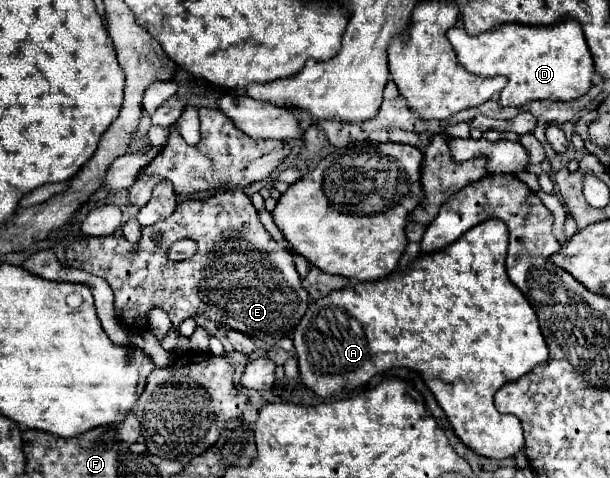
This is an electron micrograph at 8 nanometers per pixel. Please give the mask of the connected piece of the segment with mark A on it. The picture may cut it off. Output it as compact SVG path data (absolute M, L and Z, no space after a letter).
M490 218L486 222L480 222L476 228L470 228L464 236L460 236L460 240L452 242L448 248L440 250L440 252L432 252L432 254L420 254L416 256L416 260L410 264L410 270L406 272L394 272L388 278L376 280L376 282L358 282L356 286L348 286L344 290L336 290L330 296L324 296L316 302L310 304L308 312L302 316L300 324L296 326L298 330L294 332L294 346L296 346L296 356L298 356L298 368L300 368L300 376L302 382L312 388L318 396L334 396L340 394L344 390L352 390L352 388L360 388L364 386L374 374L382 374L388 368L410 368L416 372L424 374L424 382L426 386L432 390L434 398L438 400L440 408L446 412L456 436L468 446L472 448L476 454L488 456L488 458L512 458L516 452L520 452L524 448L524 434L522 434L522 424L520 420L516 420L516 416L512 414L500 414L494 406L494 394L496 390L500 390L504 384L518 380L520 376L532 372L536 366L544 364L548 360L548 348L544 342L544 336L540 332L538 326L538 318L536 312L532 310L532 306L528 304L528 300L524 298L524 294L510 282L508 274L506 274L506 246L508 246L508 230L506 224L498 218Z

